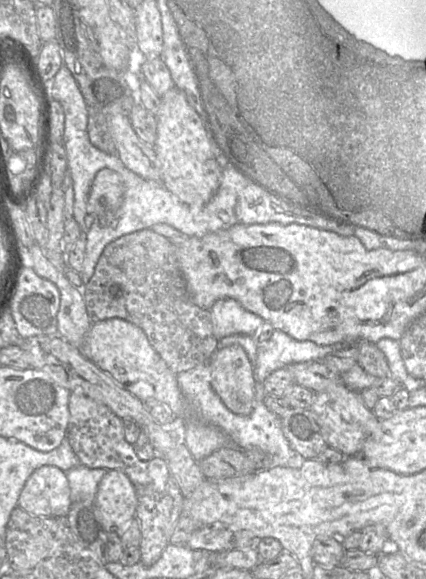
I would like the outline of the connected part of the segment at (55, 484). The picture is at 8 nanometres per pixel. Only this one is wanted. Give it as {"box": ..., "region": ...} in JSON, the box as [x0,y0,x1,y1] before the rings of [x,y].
{"box":[17,465,71,518],"region":[[[44,465],[27,479],[17,507],[36,517],[65,518],[71,503],[66,472]]]}

